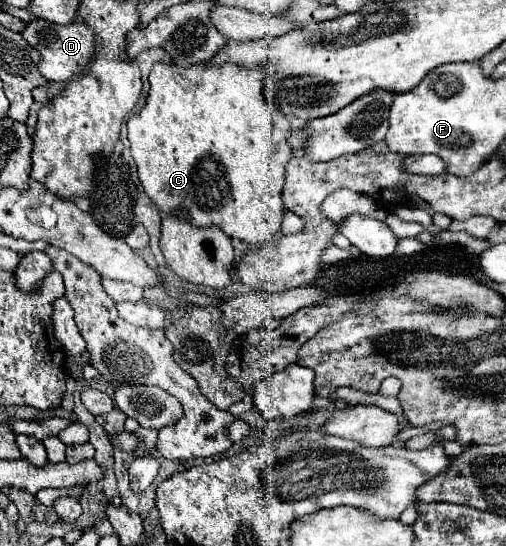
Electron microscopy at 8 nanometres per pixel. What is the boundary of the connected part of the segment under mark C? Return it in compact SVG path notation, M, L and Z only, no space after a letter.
M201 62L201 64L195 64L195 66L189 66L189 68L183 68L183 66L175 66L175 64L155 64L155 66L153 66L153 70L151 70L151 74L149 74L149 84L151 84L151 90L149 90L149 96L147 96L147 104L145 104L145 106L143 106L143 108L142 108L142 109L141 109L141 111L140 111L140 112L139 112L139 114L131 114L131 113L132 113L132 112L133 112L133 110L131 110L131 112L129 112L129 114L127 114L127 116L125 116L125 120L127 120L127 121L125 121L125 120L123 120L123 124L121 124L121 129L122 129L122 127L123 127L123 128L126 128L126 130L127 130L127 138L129 138L129 142L131 142L131 156L133 156L133 160L135 160L135 164L137 164L137 172L139 172L139 182L141 182L141 184L143 184L143 188L145 188L145 194L147 194L147 196L149 196L149 198L151 198L151 200L153 200L153 204L155 204L155 206L157 206L157 210L159 210L159 214L179 214L179 212L187 212L187 220L189 220L189 222L191 222L191 224L195 224L195 226L197 226L197 228L209 228L209 226L217 226L217 228L221 228L221 230L223 230L223 232L225 232L225 234L227 234L227 236L229 236L229 238L239 238L239 240L241 240L241 242L245 242L245 244L251 244L251 246L255 246L255 244L267 244L267 242L269 242L269 240L273 240L273 238L275 238L275 236L277 236L277 234L279 234L279 232L281 232L281 222L283 222L283 212L285 212L285 206L283 206L283 200L281 200L281 192L283 192L283 184L285 184L285 172L287 172L287 162L289 162L289 160L291 160L291 156L293 156L293 150L291 150L291 146L289 146L289 142L287 142L287 136L289 136L289 132L291 132L291 126L289 126L289 122L287 122L287 118L285 118L285 116L283 116L283 114L281 114L281 112L279 112L279 110L277 110L277 108L271 108L271 106L269 106L269 102L267 102L267 100L265 100L265 94L263 94L263 68L253 68L253 70L247 70L247 68L237 68L237 66L233 66L233 64L223 64L223 66L205 66L205 62Z

